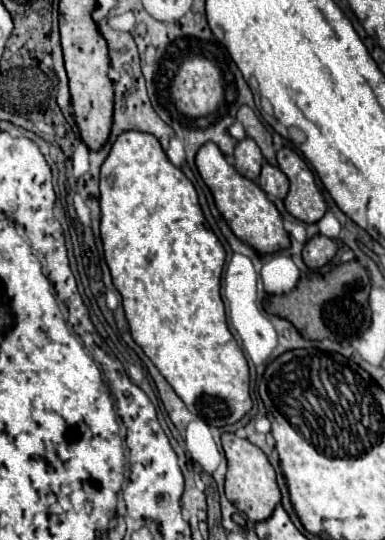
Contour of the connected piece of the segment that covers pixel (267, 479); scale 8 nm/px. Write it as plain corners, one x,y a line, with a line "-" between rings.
222,433
222,449
228,461
226,483
224,483
228,501
254,523
268,519
274,507
280,503
280,489
276,483
276,473
268,463
264,451
254,443
250,443
248,439
238,437
236,433

